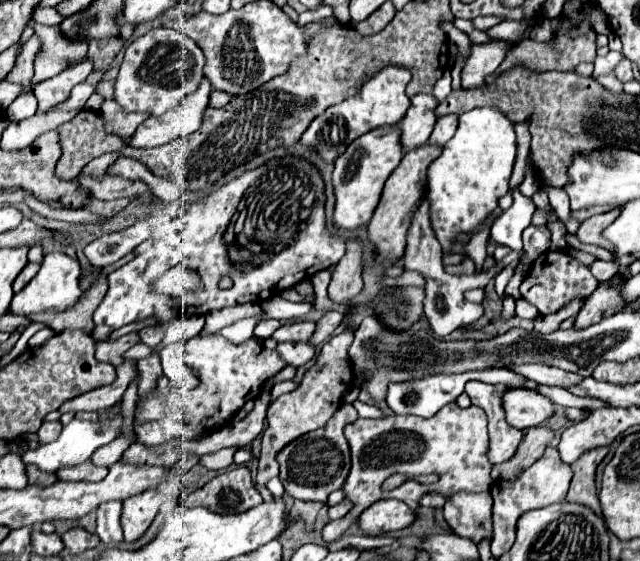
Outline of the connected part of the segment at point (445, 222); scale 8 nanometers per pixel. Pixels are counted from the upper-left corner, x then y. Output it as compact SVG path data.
M494 106L474 108L470 112L460 114L460 124L456 136L444 146L444 152L440 158L436 158L428 168L428 184L426 184L426 198L430 200L430 220L432 230L438 238L438 242L444 248L444 254L450 254L448 248L452 246L452 240L456 234L472 232L486 216L498 206L498 198L504 196L508 190L508 180L512 174L516 158L516 132L514 124Z

